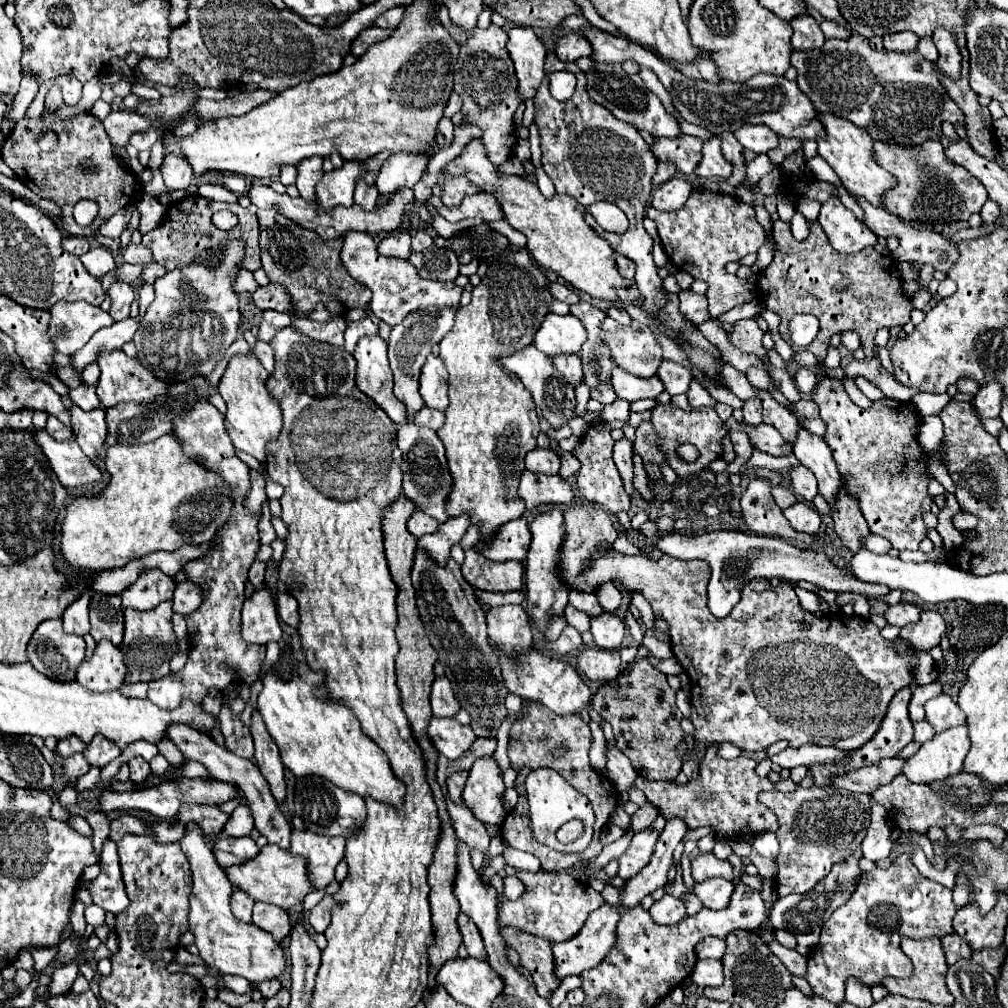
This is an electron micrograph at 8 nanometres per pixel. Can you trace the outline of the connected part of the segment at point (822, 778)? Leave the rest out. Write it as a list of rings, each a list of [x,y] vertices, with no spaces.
[[[905,687],[903,691],[899,691],[899,693],[895,695],[895,699],[889,703],[887,715],[883,717],[879,731],[877,731],[863,747],[859,747],[859,749],[855,749],[855,751],[847,751],[845,759],[833,763],[833,769],[823,769],[821,765],[811,765],[811,767],[809,767],[809,773],[813,773],[813,785],[815,785],[815,787],[831,787],[831,777],[833,777],[833,775],[845,775],[847,771],[855,771],[855,769],[865,767],[865,765],[875,765],[875,763],[879,763],[879,761],[885,759],[885,757],[897,757],[897,755],[901,753],[901,749],[903,749],[907,743],[913,741],[913,723],[911,723],[909,713],[907,713],[907,703],[909,703],[909,699],[911,699],[911,689],[909,689],[909,687]]]

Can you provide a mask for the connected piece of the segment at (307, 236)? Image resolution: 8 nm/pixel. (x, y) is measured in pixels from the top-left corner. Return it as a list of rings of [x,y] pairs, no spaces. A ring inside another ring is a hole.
[[[275,209],[257,211],[259,217],[259,247],[261,263],[271,281],[281,283],[293,303],[291,319],[309,317],[317,303],[323,303],[333,317],[347,317],[353,307],[365,307],[371,301],[371,291],[359,285],[339,259],[341,239],[323,241],[317,233],[307,231],[291,219],[275,213]]]

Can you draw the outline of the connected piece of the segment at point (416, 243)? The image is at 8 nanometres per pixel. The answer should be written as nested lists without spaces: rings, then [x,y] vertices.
[[[417,229],[417,231],[413,233],[411,247],[413,247],[413,251],[423,251],[423,249],[429,249],[429,247],[433,247],[433,237],[431,237],[425,229]]]

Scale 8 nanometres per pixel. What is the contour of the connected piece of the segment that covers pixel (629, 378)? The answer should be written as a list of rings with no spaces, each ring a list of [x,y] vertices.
[[[619,367],[613,369],[613,389],[619,395],[619,399],[627,399],[627,401],[637,401],[637,399],[647,399],[647,397],[657,397],[665,391],[661,379],[657,375],[643,379],[637,375],[631,375]]]

